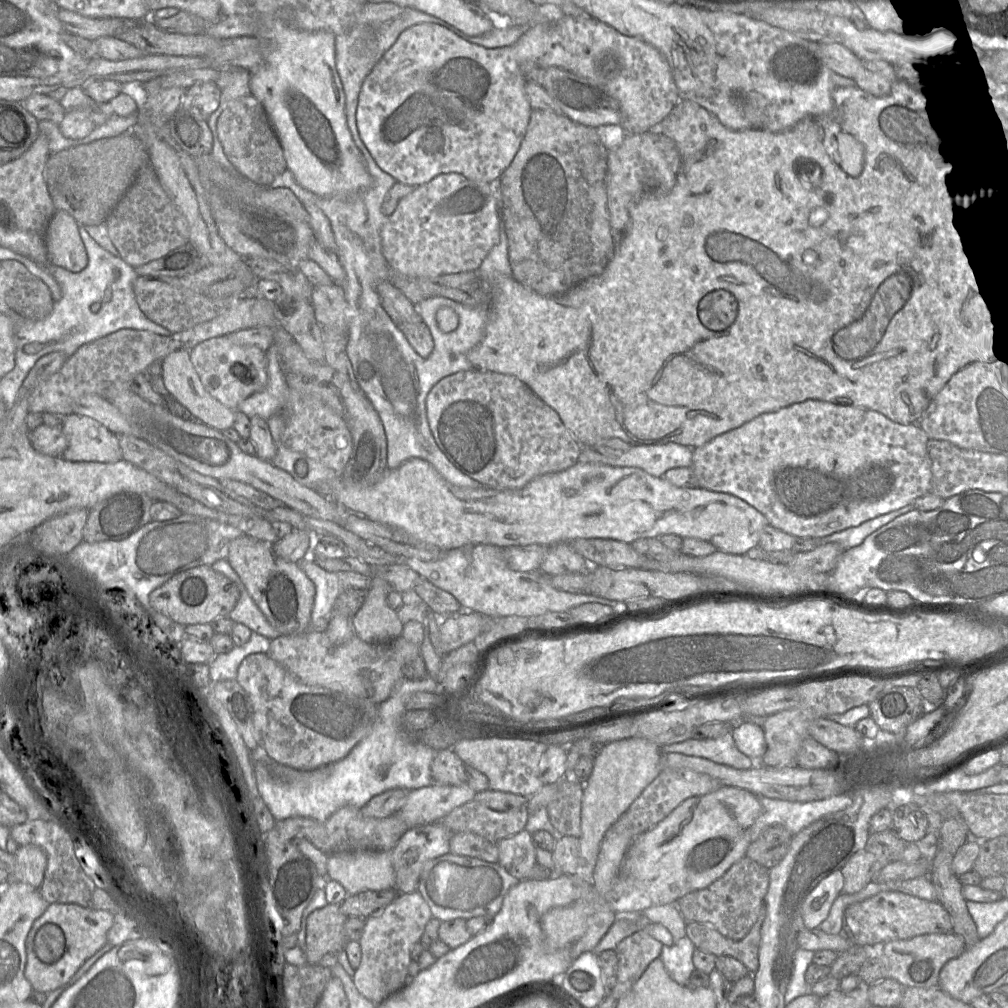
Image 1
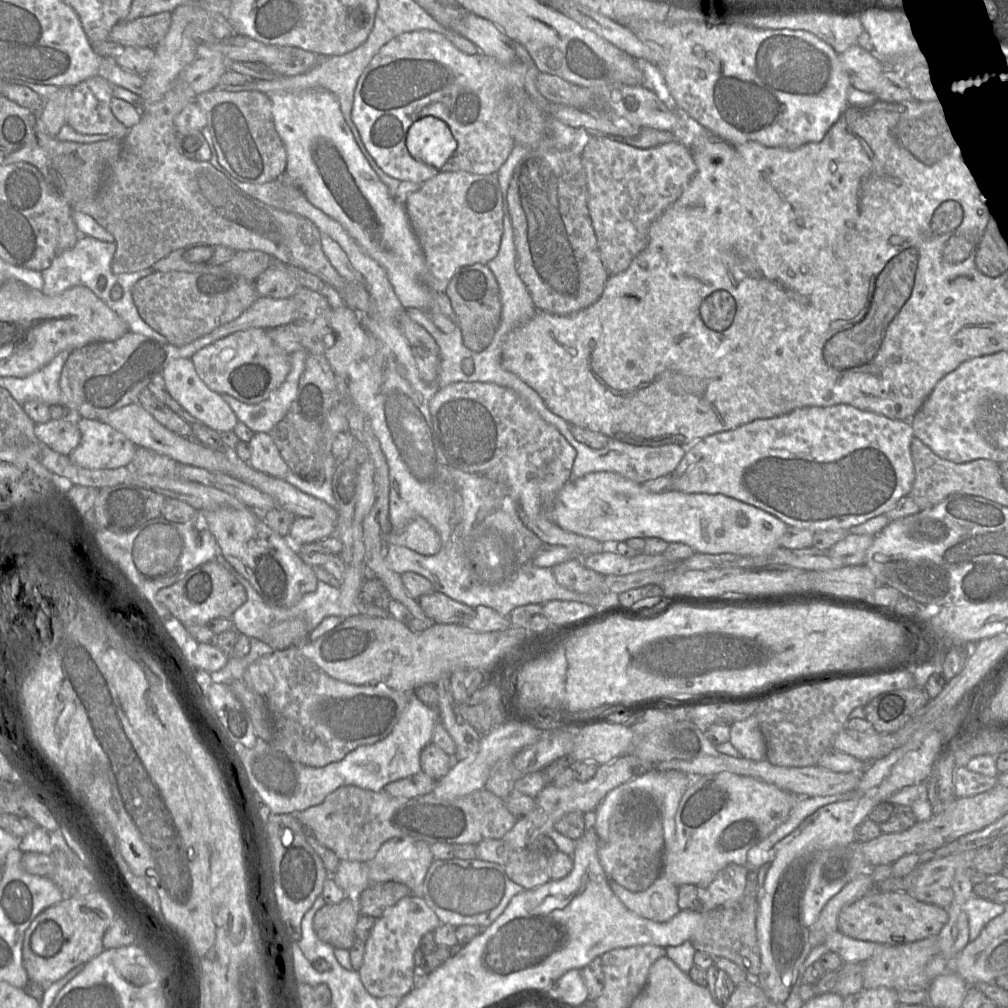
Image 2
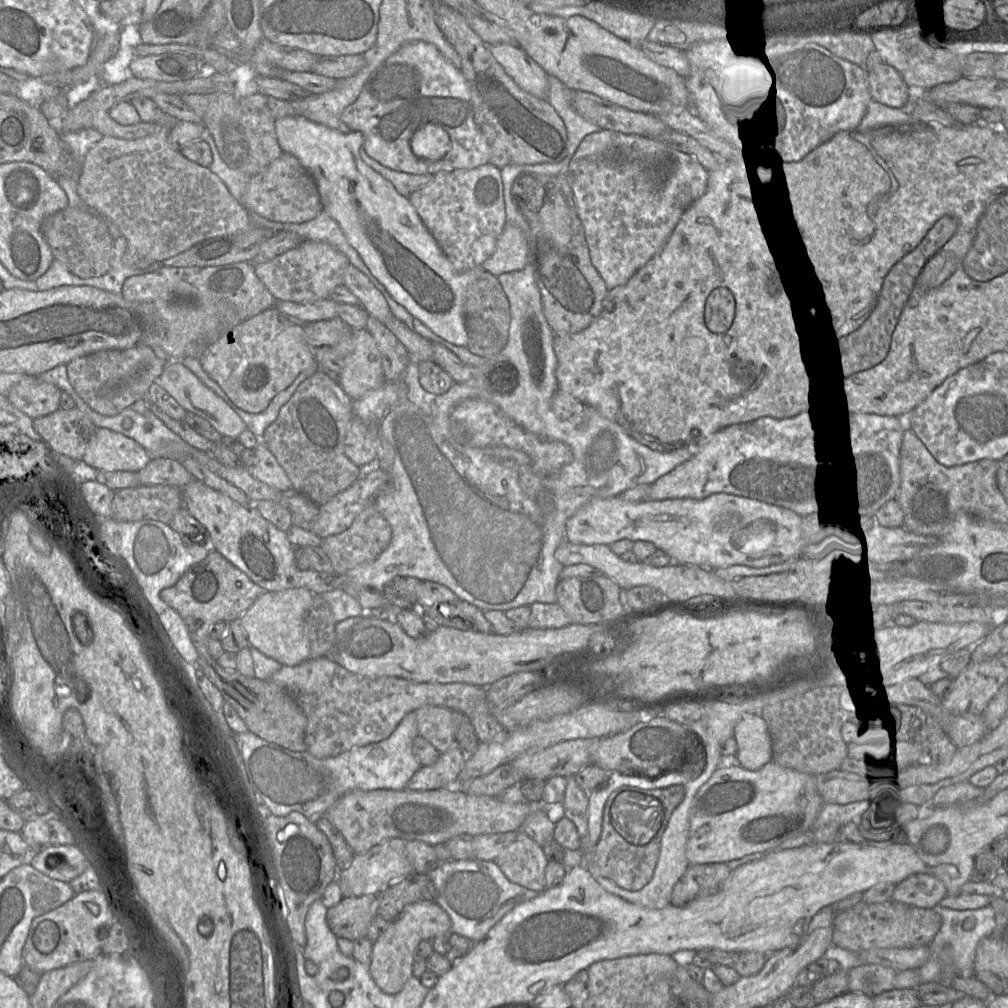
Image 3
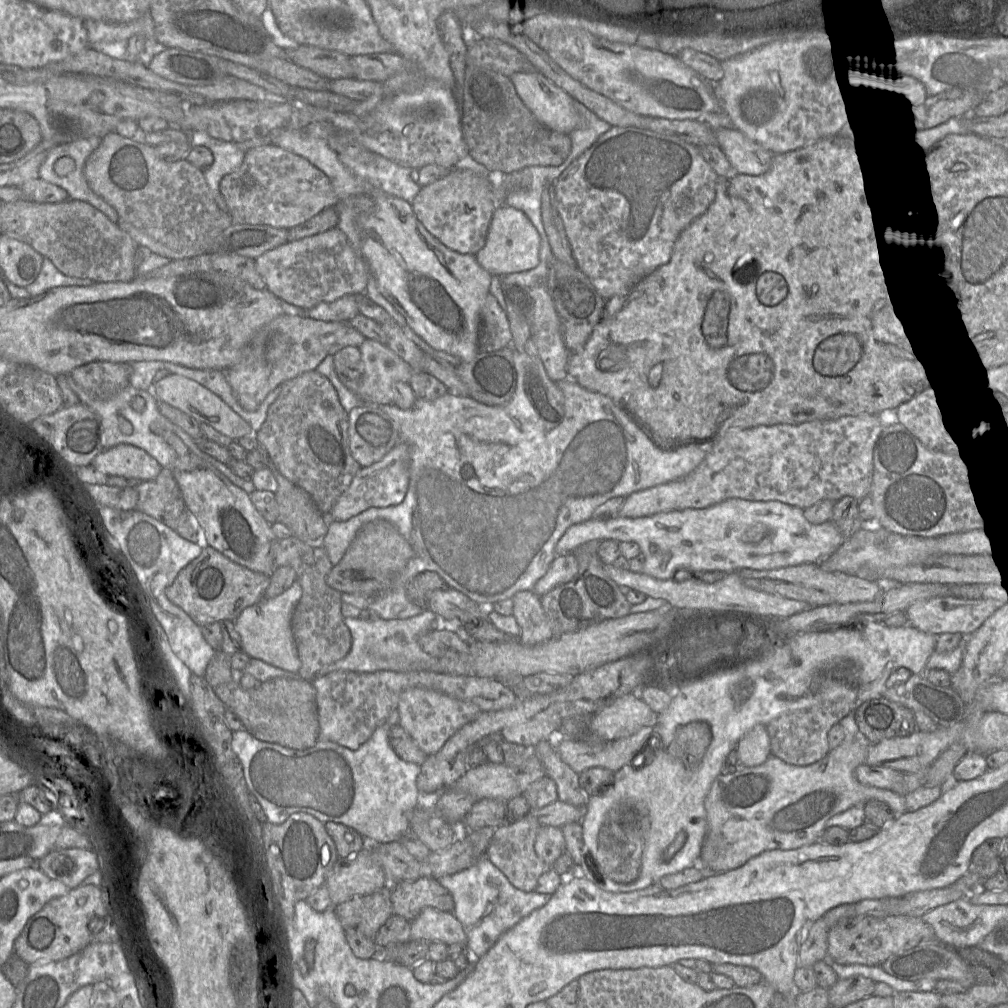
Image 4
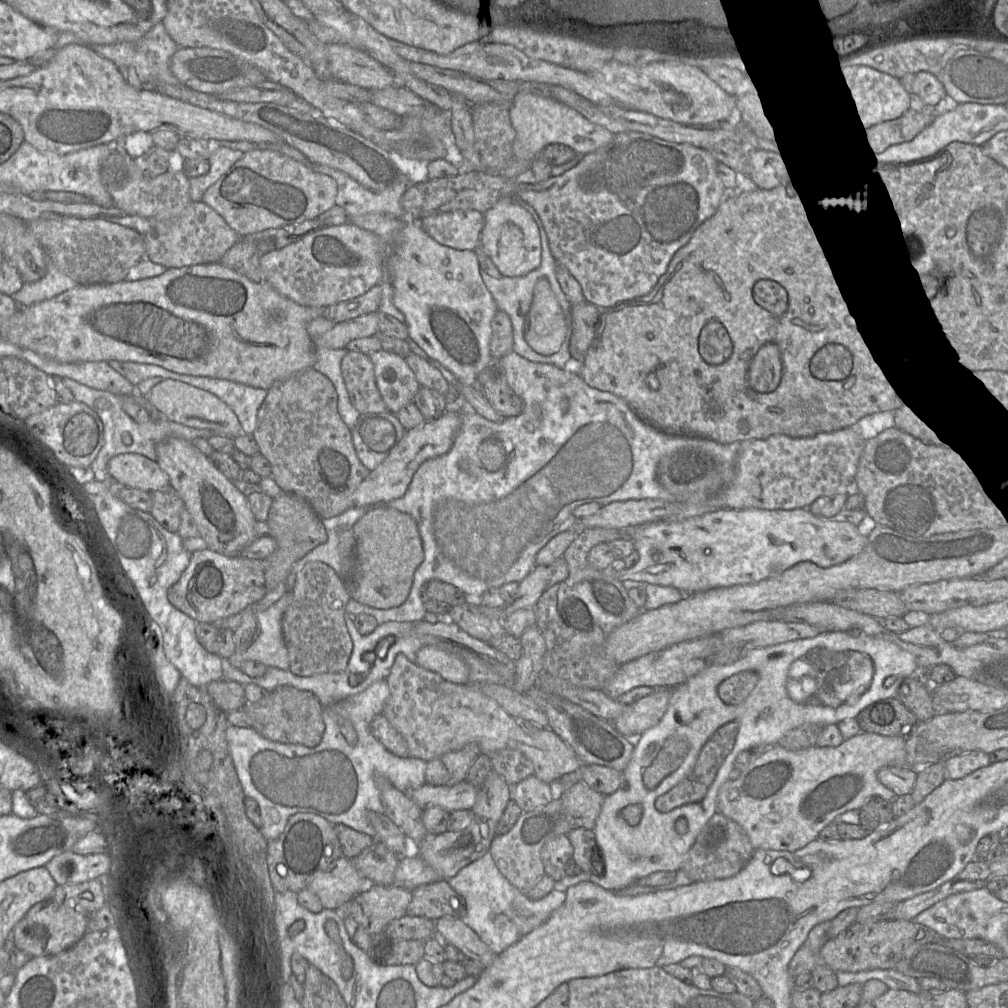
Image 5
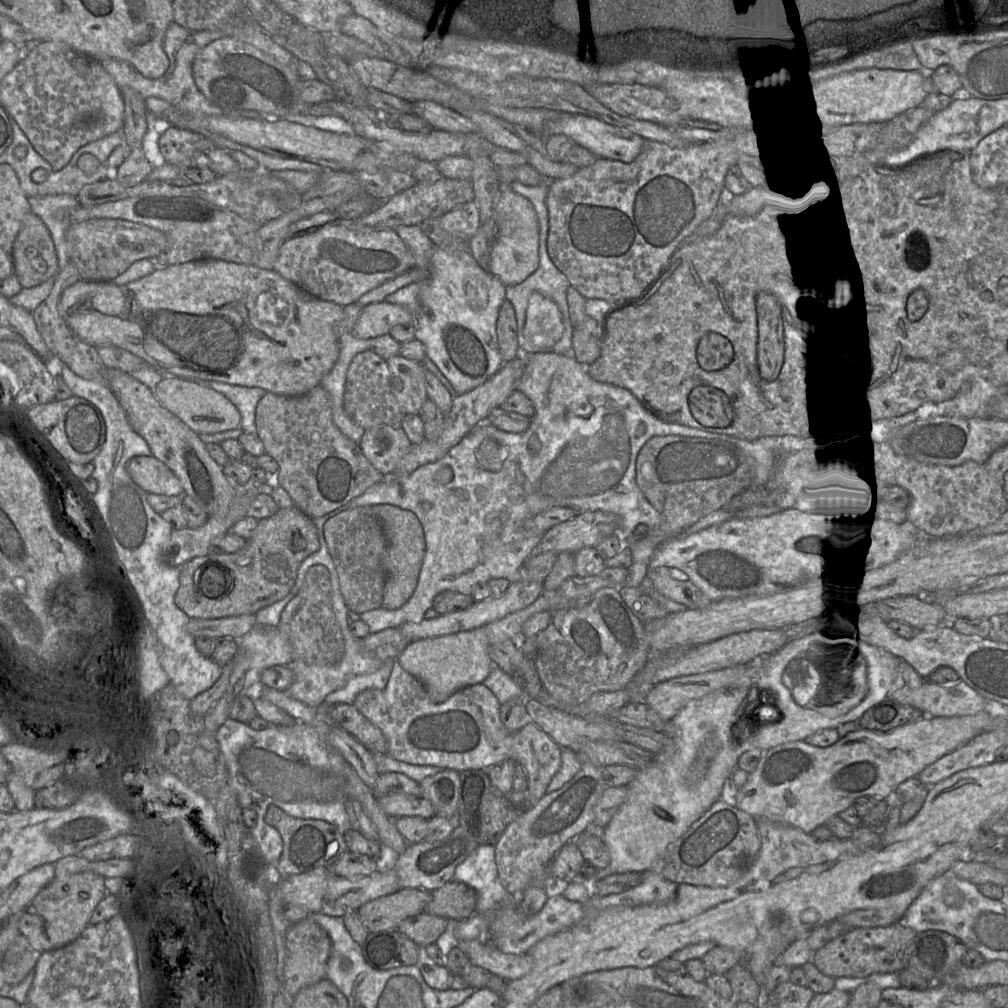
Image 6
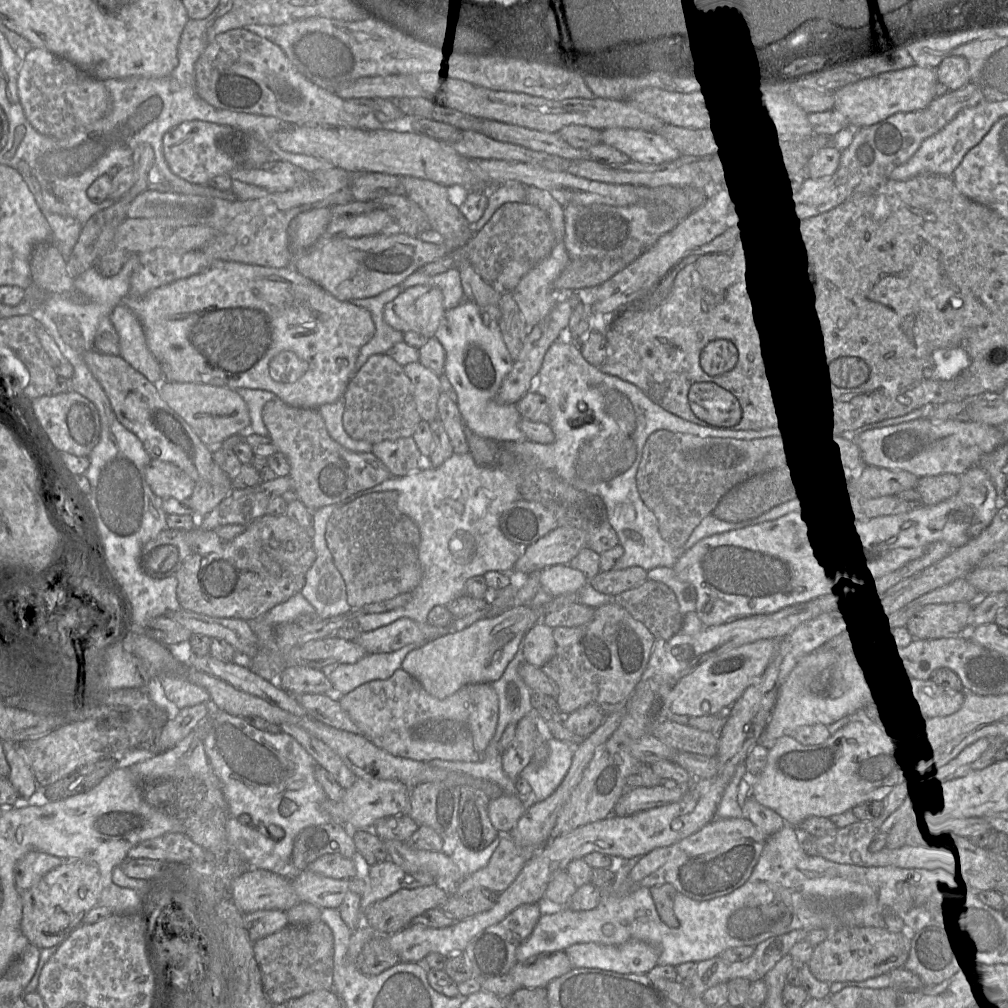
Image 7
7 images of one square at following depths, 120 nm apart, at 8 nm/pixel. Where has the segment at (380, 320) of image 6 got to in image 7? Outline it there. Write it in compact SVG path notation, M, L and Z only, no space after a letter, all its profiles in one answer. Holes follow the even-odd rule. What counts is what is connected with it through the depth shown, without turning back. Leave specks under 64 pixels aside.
M416 285L399 293L383 310L384 321L401 332L415 332L433 338L446 309L437 287Z

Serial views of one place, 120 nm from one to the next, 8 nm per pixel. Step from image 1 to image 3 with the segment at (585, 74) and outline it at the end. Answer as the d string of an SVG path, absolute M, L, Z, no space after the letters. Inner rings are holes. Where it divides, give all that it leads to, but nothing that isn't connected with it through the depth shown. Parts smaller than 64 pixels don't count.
M416 41L403 45L395 53L386 58L366 81L360 95L354 103L344 109L341 120L352 130L360 132L363 136L362 147L369 157L381 165L395 171L410 175L433 174L441 171L472 169L489 163L489 149L486 138L475 122L471 88L461 70L449 62L433 44Z

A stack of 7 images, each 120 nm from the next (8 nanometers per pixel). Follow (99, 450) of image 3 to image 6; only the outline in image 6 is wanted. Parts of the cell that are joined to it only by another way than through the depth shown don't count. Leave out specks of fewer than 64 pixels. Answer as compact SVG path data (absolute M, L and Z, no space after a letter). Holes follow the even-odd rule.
M152 455L132 457L126 465L126 471L133 482L147 493L177 497L184 495L174 472Z

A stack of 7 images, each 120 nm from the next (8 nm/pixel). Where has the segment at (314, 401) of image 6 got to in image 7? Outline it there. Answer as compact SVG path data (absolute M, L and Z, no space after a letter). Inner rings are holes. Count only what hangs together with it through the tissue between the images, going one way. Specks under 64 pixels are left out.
M275 398L263 406L262 419L277 451L285 455L290 465L288 476L293 482L293 492L311 512L323 506L339 503L350 495L371 488L391 477L388 468L371 451L353 452L333 440L317 408L293 407Z

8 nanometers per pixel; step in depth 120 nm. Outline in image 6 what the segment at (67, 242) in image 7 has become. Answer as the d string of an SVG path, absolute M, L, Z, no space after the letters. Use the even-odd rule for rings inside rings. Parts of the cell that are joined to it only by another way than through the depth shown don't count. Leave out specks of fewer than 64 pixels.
M51 194L28 197L32 212L40 217L50 231L57 253L59 268L69 263L66 231L72 224L70 212L80 205L77 198L68 194Z

